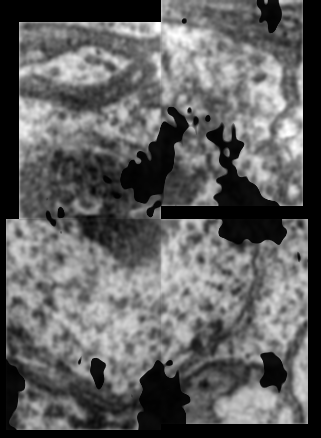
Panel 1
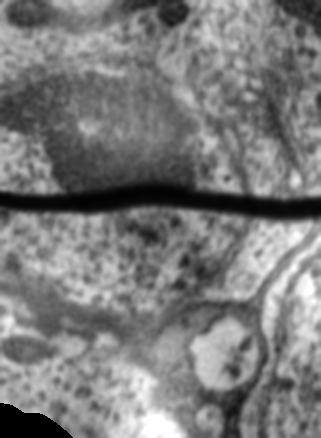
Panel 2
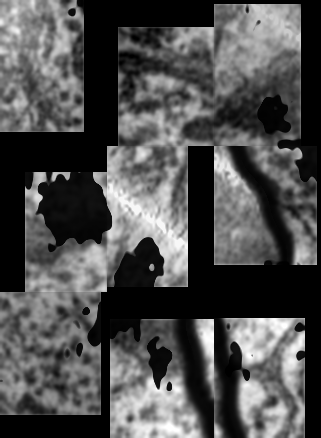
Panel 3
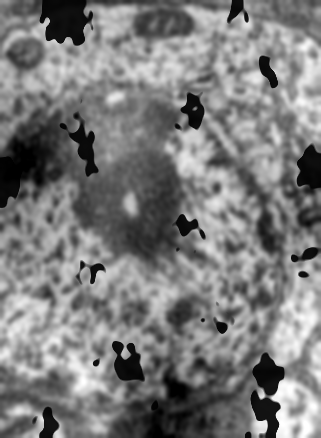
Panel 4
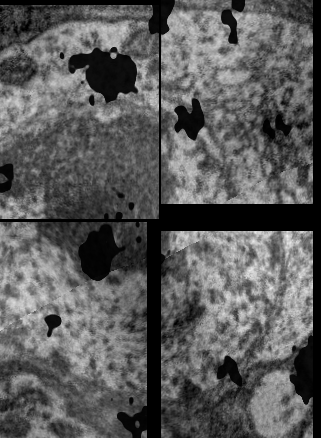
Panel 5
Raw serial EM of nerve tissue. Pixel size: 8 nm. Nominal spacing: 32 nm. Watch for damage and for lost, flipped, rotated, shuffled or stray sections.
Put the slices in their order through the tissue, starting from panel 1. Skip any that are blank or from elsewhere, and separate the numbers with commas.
1, 2, 3, 5, 4

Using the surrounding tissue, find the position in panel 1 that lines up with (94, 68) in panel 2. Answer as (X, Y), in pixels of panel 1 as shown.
(89, 145)

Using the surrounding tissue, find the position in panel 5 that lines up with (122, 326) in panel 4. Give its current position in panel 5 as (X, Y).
(124, 332)

